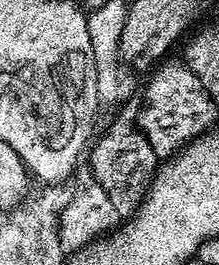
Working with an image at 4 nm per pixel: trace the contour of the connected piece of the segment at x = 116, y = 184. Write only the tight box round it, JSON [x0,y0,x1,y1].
[88,100,156,215]

